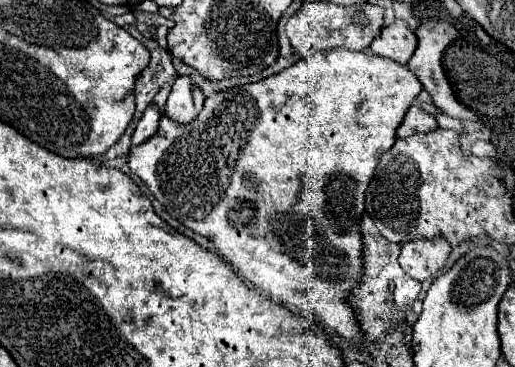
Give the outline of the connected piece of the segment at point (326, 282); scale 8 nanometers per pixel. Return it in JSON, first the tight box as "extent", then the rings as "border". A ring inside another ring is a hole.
{"extent":[130,49,422,339],"border":[[[330,49],[314,53],[312,57],[300,59],[292,67],[284,69],[278,75],[262,79],[258,83],[242,85],[238,89],[228,89],[226,93],[210,95],[204,101],[204,109],[200,117],[196,117],[190,125],[174,125],[168,117],[160,119],[158,133],[146,141],[146,145],[138,145],[138,149],[130,149],[130,169],[144,181],[148,191],[166,207],[166,211],[178,219],[184,227],[192,229],[198,235],[210,239],[216,249],[222,253],[226,261],[234,267],[234,271],[250,283],[264,297],[272,297],[272,301],[282,303],[286,307],[296,307],[298,311],[310,311],[320,321],[344,335],[346,339],[360,339],[360,327],[356,323],[354,309],[346,303],[348,291],[358,285],[358,277],[362,277],[362,235],[360,235],[360,217],[364,213],[364,191],[380,163],[382,153],[386,153],[396,141],[396,129],[400,127],[408,107],[422,91],[416,75],[406,67],[388,57],[368,55],[364,51],[350,49]]]}

